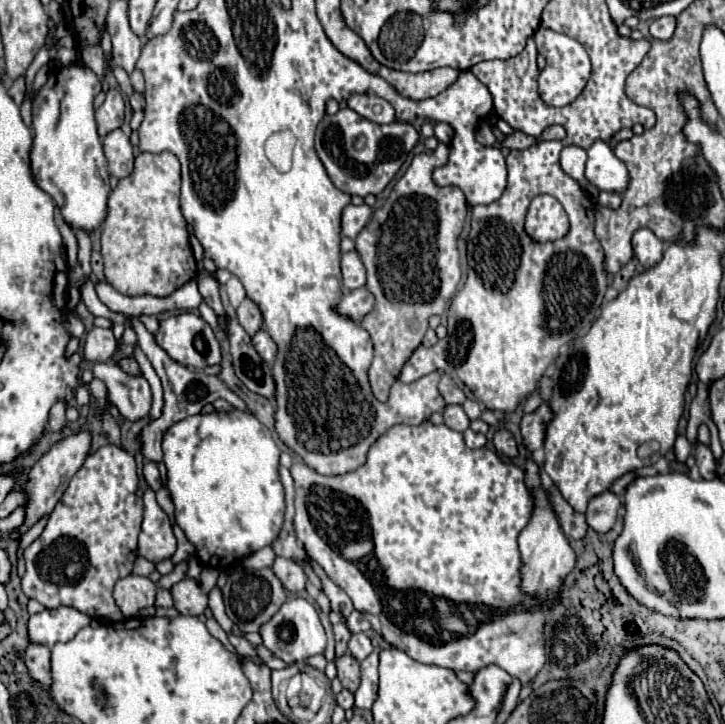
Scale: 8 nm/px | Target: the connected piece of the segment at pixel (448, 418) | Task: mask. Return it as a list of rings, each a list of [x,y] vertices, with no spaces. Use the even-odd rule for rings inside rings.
[[[446,405],[444,423],[454,431],[466,431],[470,425],[470,419],[466,417],[466,413],[462,411],[460,405]]]

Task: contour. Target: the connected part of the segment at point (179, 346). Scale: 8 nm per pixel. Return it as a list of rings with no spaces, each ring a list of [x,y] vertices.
[[[178,313],[178,315],[170,315],[170,317],[162,319],[154,339],[176,363],[186,365],[186,367],[206,369],[206,367],[218,365],[222,361],[220,341],[216,339],[212,327],[200,315],[194,315],[194,313]]]

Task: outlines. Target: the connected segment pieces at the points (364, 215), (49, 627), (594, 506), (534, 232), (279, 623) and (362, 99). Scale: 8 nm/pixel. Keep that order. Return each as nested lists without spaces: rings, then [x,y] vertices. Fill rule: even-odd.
[[[346,205],[342,211],[342,235],[354,239],[368,223],[372,209],[368,205]]]
[[[70,607],[44,609],[28,621],[28,635],[32,643],[42,643],[52,647],[58,641],[70,641],[82,627],[90,623],[90,617],[78,613]]]
[[[604,491],[590,499],[586,511],[586,523],[596,533],[608,533],[618,517],[618,497],[612,491]]]
[[[538,195],[528,209],[526,233],[534,241],[554,241],[568,233],[568,217],[562,205],[550,195]]]
[[[302,597],[286,601],[278,609],[278,613],[266,625],[262,625],[260,635],[264,639],[264,645],[286,663],[294,663],[294,661],[300,663],[312,655],[324,653],[324,647],[326,647],[326,633],[320,623],[320,617],[318,617],[314,605]]]
[[[354,93],[350,95],[348,99],[348,107],[354,109],[358,115],[366,117],[368,121],[374,121],[374,123],[394,123],[396,117],[394,117],[394,107],[376,97],[374,93]]]

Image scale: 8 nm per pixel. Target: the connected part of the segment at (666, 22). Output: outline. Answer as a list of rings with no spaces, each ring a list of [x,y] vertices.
[[[660,17],[650,25],[650,35],[652,39],[660,41],[670,41],[676,29],[676,17]]]

